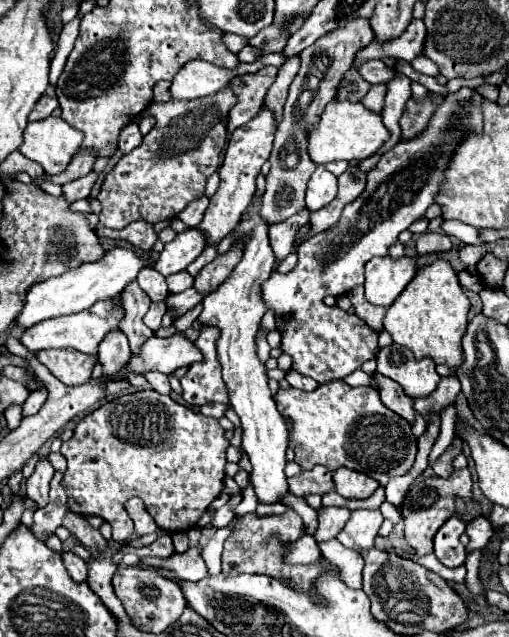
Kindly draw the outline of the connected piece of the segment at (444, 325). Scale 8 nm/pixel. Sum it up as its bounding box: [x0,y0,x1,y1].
[384,261,470,369]

